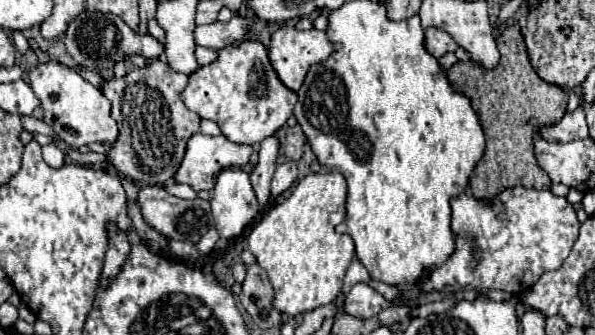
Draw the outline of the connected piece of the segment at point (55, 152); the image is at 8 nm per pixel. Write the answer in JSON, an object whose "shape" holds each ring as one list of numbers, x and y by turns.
{"shape":[[45,145,43,147,43,161,49,167,61,167,65,163,65,153,57,145]]}

